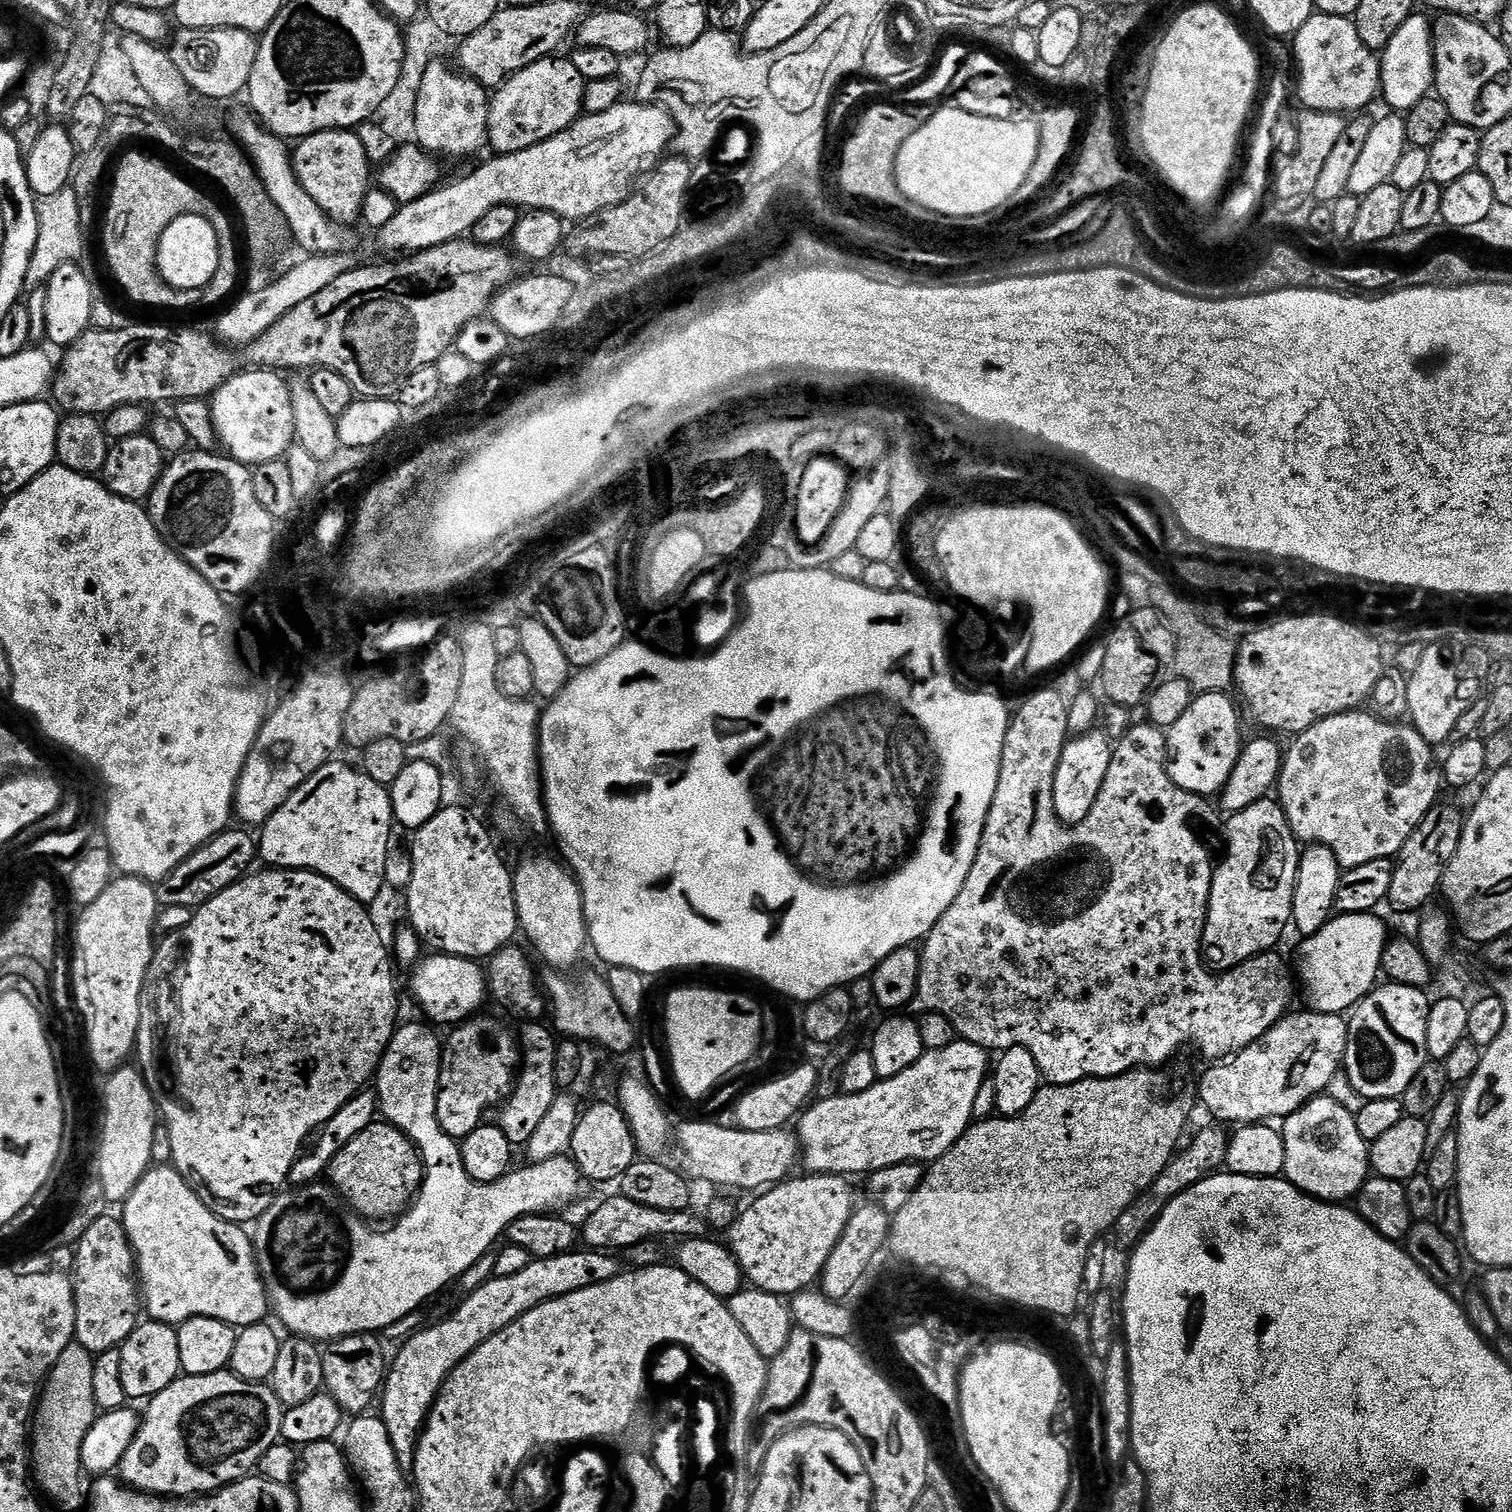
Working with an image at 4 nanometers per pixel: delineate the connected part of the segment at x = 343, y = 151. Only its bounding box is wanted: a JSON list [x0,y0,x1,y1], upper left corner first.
[292,128,372,226]

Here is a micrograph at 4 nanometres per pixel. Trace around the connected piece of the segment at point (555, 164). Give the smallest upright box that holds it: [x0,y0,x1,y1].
[378,102,674,254]

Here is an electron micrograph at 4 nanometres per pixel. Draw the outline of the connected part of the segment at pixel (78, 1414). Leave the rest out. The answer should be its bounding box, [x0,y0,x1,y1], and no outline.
[30,1342,98,1504]

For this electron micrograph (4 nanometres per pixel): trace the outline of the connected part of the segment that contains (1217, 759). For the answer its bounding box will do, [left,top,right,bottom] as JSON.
[1166,692,1242,798]

